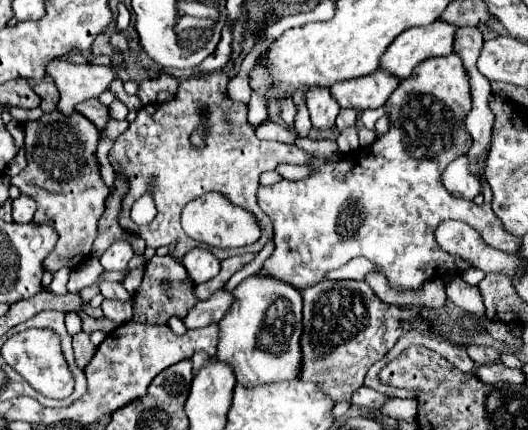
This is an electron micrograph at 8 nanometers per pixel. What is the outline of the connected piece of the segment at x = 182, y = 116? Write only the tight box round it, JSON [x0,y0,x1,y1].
[107,71,311,261]

